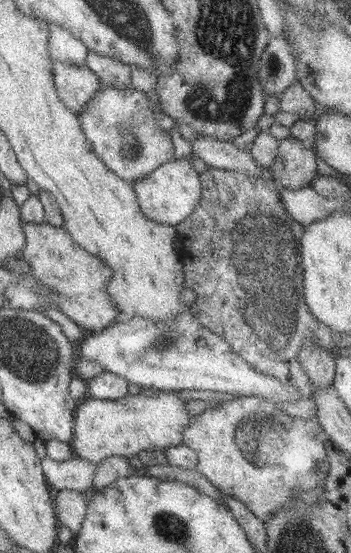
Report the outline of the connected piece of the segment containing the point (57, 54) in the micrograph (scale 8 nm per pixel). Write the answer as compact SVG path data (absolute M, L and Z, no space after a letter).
M48 25L48 27L50 27L48 54L52 59L70 64L72 67L86 66L86 55L89 50L81 39L58 25Z

